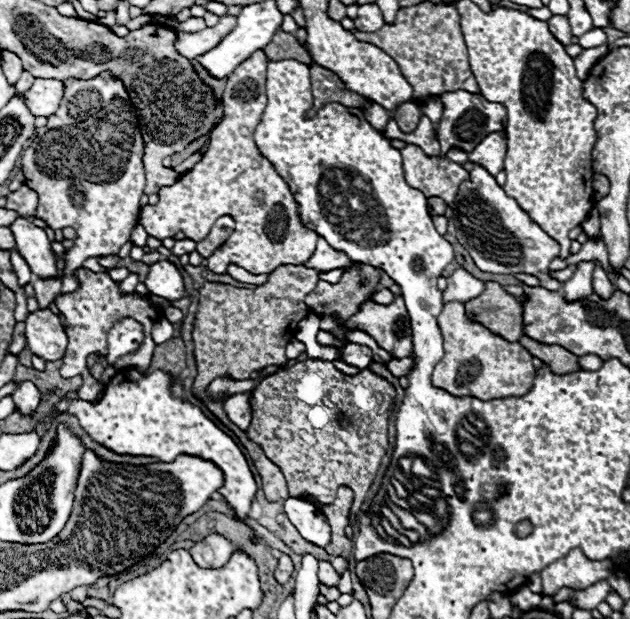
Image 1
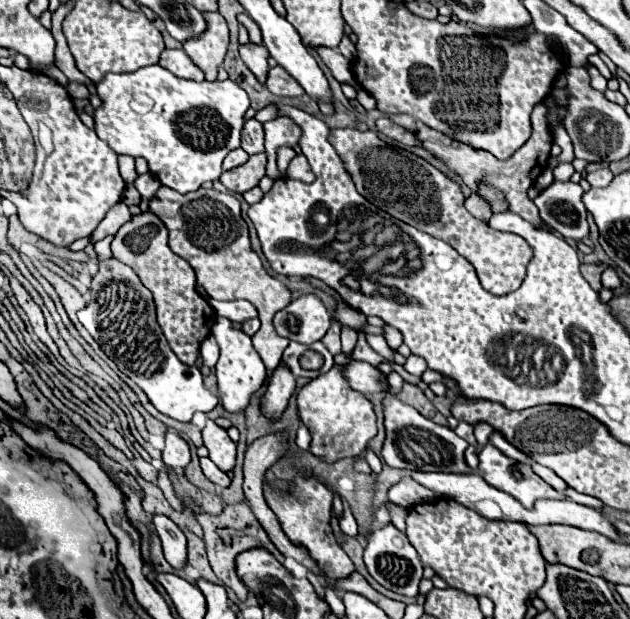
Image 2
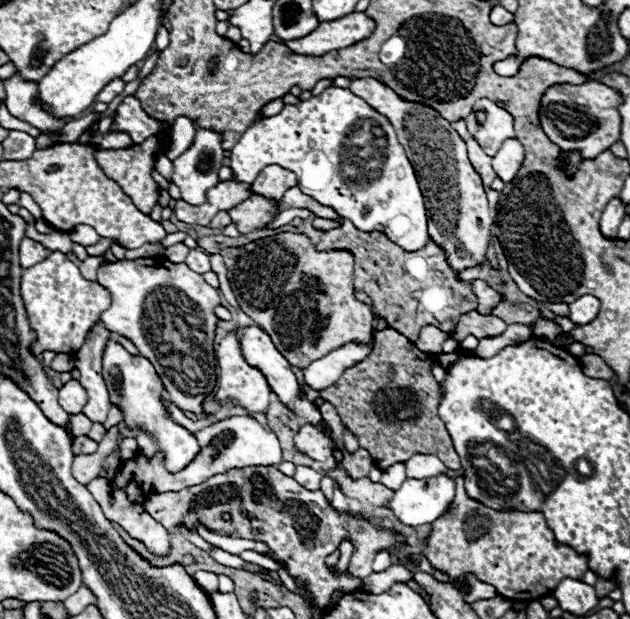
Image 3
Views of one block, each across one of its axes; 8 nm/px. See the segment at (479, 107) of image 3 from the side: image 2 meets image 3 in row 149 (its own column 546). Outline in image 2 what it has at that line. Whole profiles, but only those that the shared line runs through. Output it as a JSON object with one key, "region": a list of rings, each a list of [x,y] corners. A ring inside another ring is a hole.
{"region":[[[486,444],[480,454],[480,466],[478,472],[482,478],[492,484],[494,488],[514,496],[524,508],[534,508],[534,500],[540,498],[552,498],[552,500],[564,500],[568,498],[564,492],[556,492],[546,484],[530,464],[516,462],[508,456],[504,456],[496,446]]]}

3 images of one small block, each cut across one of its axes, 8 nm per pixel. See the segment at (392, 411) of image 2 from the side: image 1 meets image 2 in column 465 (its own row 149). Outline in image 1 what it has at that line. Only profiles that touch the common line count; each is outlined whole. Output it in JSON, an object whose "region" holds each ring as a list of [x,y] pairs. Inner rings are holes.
{"region":[[[456,90],[456,92],[444,92],[438,96],[444,110],[442,110],[442,118],[434,128],[434,136],[440,142],[440,158],[444,158],[448,154],[450,148],[460,148],[464,152],[472,152],[474,146],[488,136],[490,132],[500,132],[506,126],[506,112],[502,104],[492,104],[488,100],[484,100],[484,96],[480,94],[470,94],[466,90]]]}

